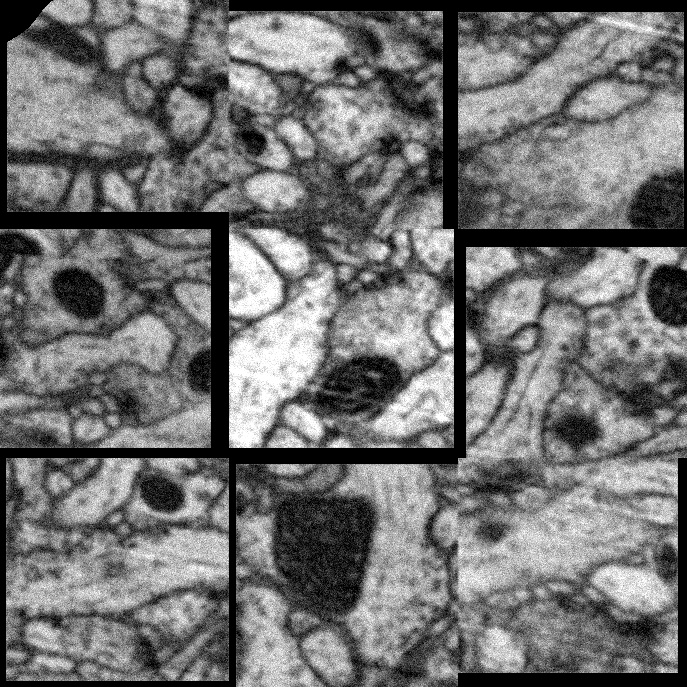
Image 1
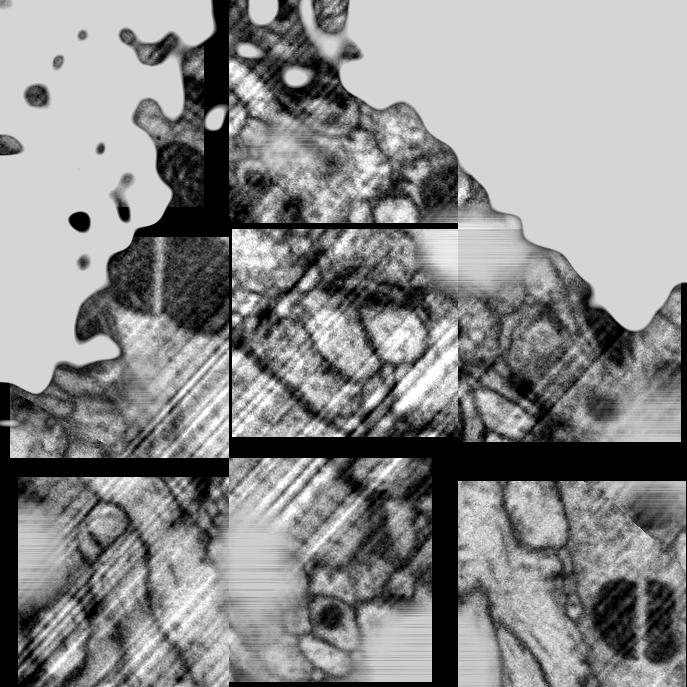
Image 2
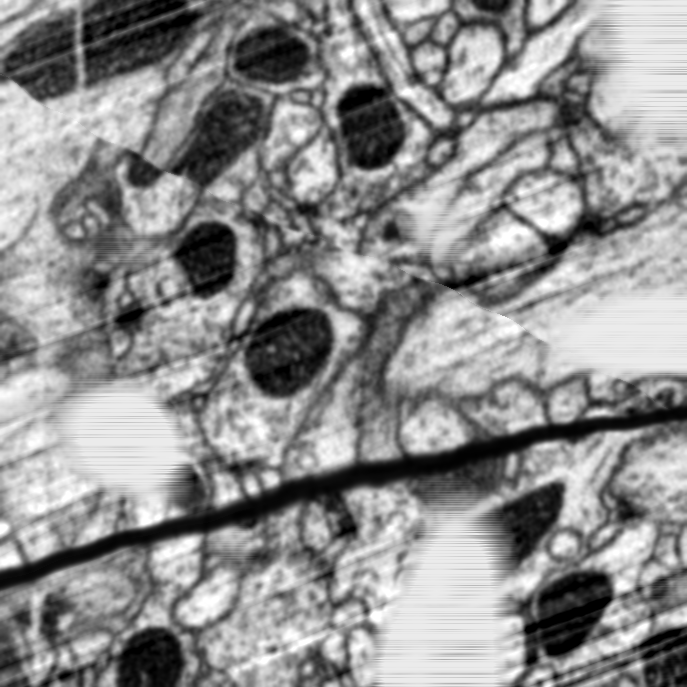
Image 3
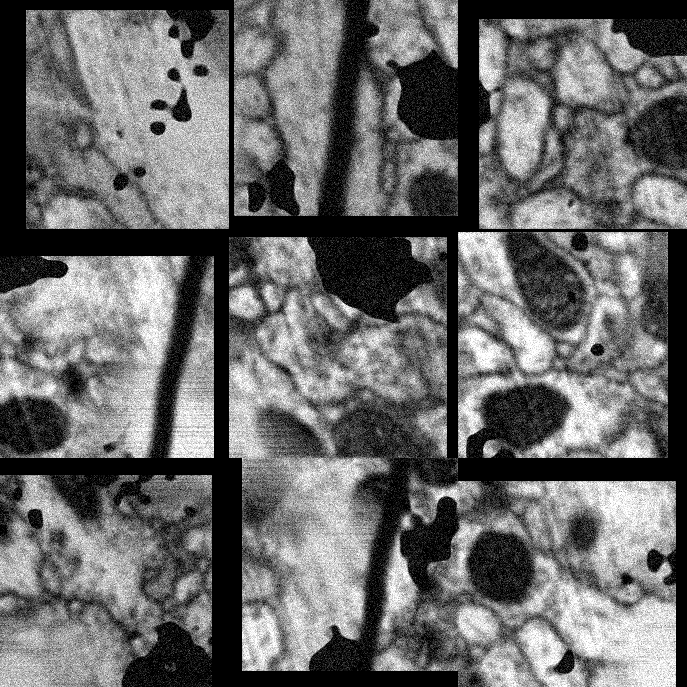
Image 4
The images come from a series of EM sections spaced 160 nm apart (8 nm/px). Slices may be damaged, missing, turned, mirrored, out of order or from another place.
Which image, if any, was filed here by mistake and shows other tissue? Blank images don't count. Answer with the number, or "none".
none

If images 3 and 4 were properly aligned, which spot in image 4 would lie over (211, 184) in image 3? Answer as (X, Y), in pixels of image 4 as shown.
(498, 243)

